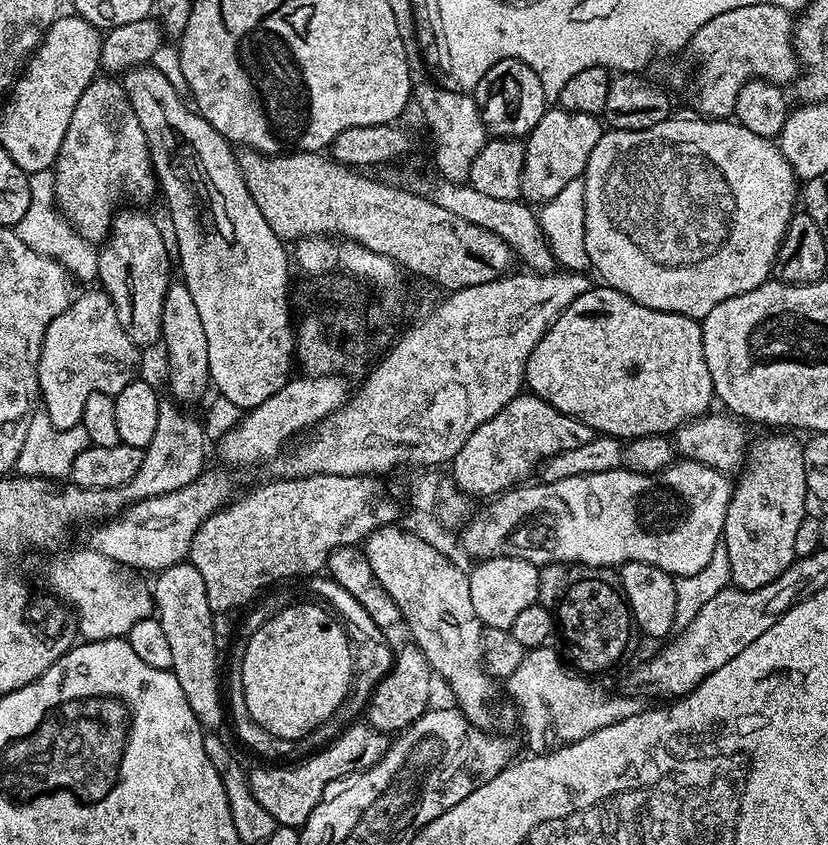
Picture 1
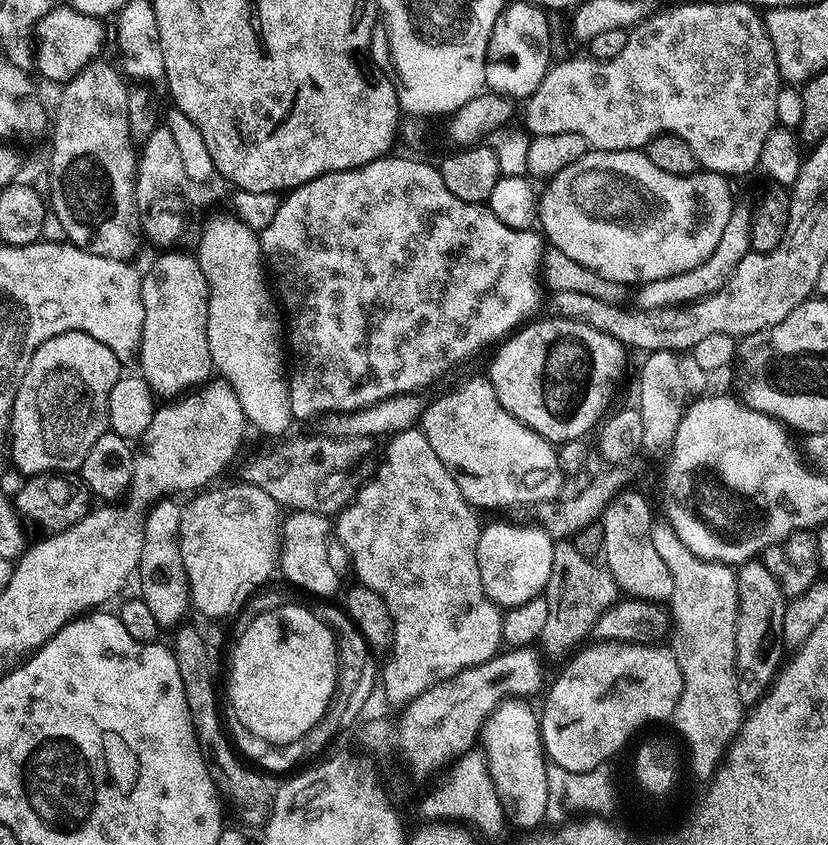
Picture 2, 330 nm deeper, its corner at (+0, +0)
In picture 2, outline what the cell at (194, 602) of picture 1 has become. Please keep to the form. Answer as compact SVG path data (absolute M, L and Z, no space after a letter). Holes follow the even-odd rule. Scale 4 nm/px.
M160 498L160 501L149 510L148 517L142 520L144 537L138 569L139 595L146 602L146 606L150 606L154 618L158 618L161 629L164 630L179 625L183 621L180 619L190 612L188 575L180 553L180 527L184 510L179 503L176 505L172 500L175 499Z

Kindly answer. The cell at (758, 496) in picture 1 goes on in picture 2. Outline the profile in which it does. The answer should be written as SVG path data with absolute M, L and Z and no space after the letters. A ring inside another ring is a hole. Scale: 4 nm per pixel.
M752 566L741 567L736 572L736 589L740 599L740 611L736 613L736 681L740 703L745 706L754 706L771 688L773 680L776 679L782 667L780 659L786 656L784 639L782 639L782 618L786 597L777 573L767 572L764 568L748 567Z

